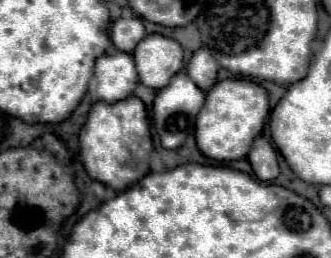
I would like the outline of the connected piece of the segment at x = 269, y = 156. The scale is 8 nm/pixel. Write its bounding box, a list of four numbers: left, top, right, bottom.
[248,137,278,181]

